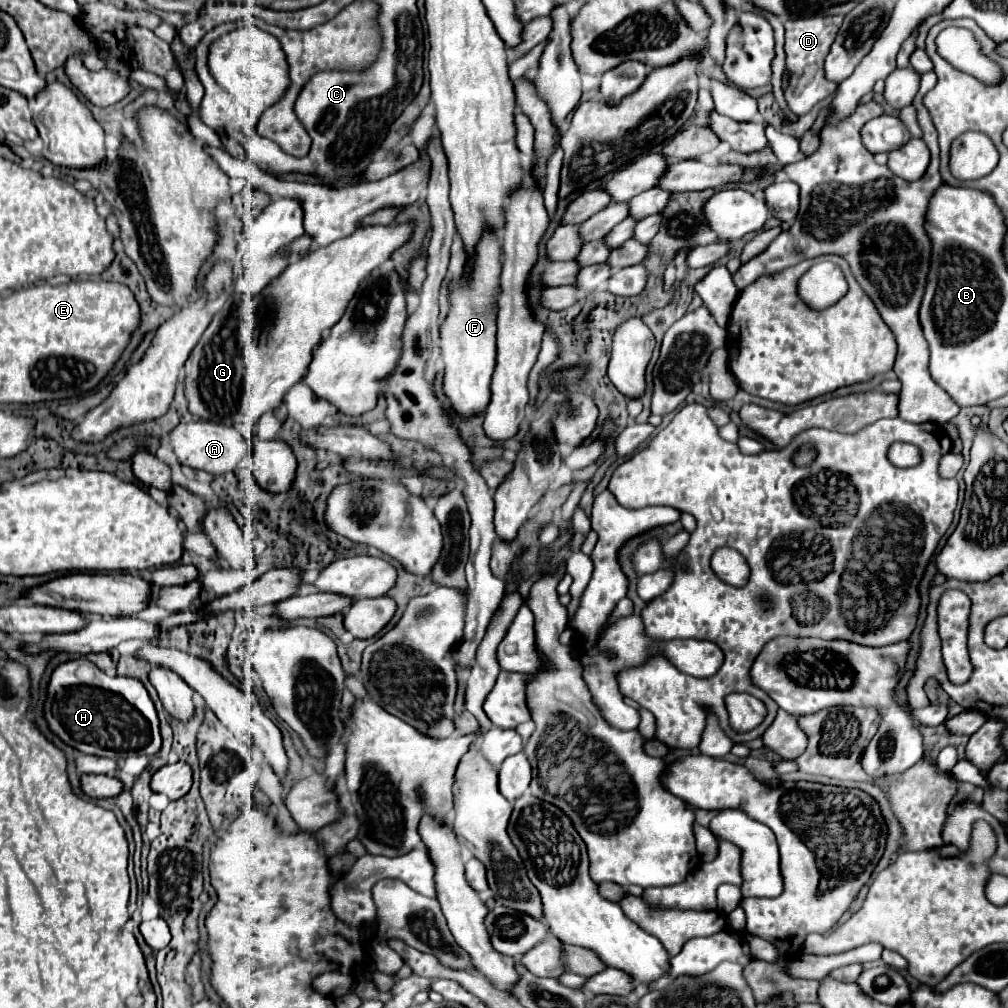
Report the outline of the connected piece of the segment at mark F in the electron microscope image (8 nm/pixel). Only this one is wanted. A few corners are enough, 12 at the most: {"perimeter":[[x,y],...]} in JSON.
{"perimeter":[[500,242],[452,282],[444,394],[482,416],[496,368]]}

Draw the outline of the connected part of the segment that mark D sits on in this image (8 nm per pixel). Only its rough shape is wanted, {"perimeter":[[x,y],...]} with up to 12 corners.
{"perimeter":[[842,16],[786,20],[784,98],[796,116],[836,92],[824,60]]}

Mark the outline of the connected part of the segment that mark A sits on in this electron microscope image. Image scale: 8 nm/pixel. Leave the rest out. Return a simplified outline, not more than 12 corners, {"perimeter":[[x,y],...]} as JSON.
{"perimeter":[[178,424],[164,440],[182,466],[216,476],[250,450],[236,428]]}

